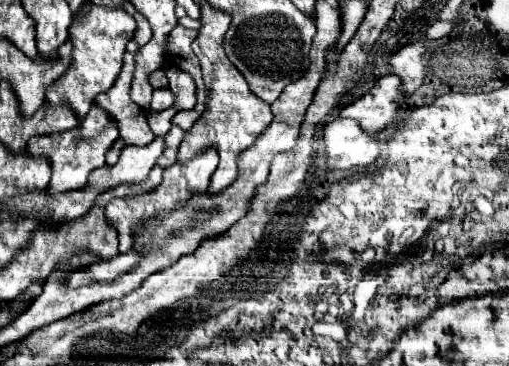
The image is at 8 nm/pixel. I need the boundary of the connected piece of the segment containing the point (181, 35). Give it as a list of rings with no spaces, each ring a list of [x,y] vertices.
[[[175,27],[165,43],[165,57],[169,57],[169,63],[173,63],[175,67],[179,67],[181,71],[189,73],[195,79],[197,85],[197,105],[195,111],[203,113],[205,107],[205,85],[203,85],[203,77],[201,77],[201,67],[199,67],[199,59],[195,57],[191,43],[195,41],[197,31],[195,29],[187,29],[187,27]]]

